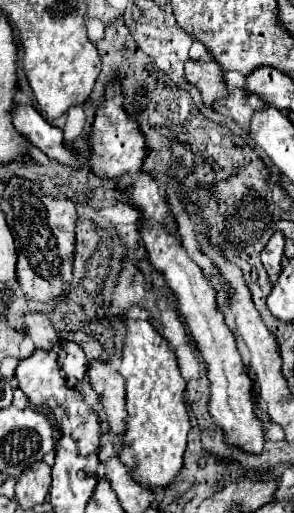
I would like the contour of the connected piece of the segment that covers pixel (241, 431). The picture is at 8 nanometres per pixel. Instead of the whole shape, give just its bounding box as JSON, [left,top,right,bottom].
[90,82,264,454]

